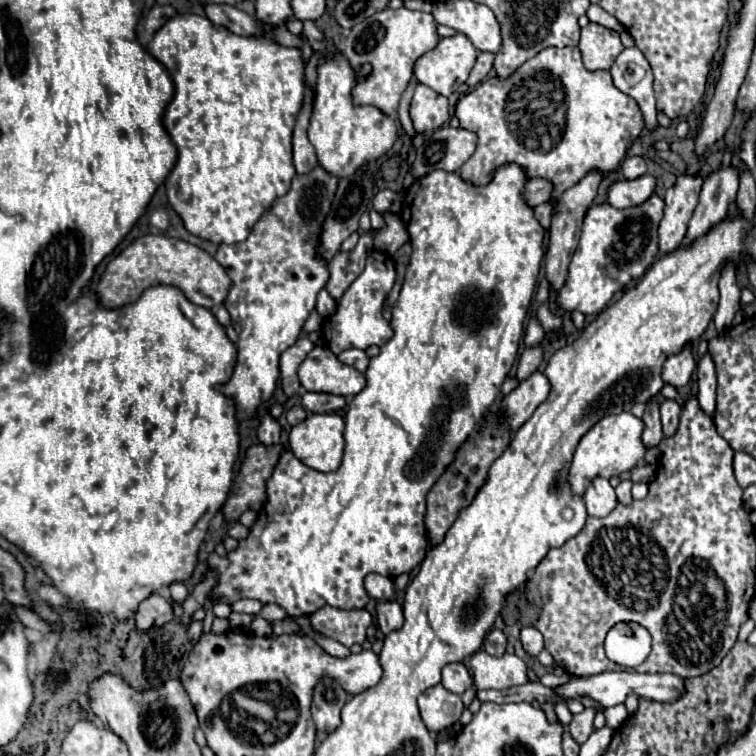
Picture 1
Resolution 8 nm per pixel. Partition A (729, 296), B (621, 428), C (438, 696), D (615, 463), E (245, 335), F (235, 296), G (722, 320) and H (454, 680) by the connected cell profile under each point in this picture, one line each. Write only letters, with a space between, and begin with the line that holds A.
A G
B D
C
E F
H

